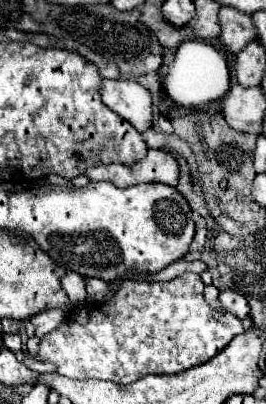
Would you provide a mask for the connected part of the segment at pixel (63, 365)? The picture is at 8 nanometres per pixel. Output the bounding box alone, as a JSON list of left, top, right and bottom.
[37,273,245,383]

